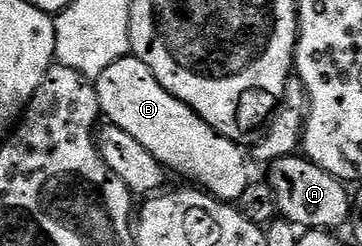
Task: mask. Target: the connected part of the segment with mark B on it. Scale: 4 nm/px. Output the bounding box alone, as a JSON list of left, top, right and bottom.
[95,55,253,202]

